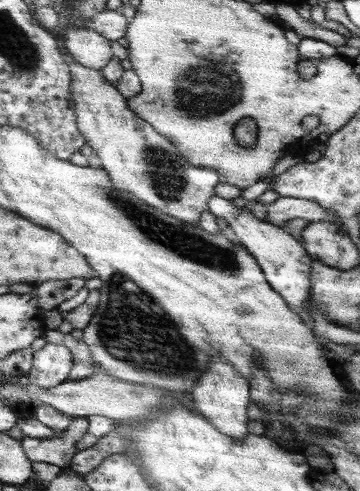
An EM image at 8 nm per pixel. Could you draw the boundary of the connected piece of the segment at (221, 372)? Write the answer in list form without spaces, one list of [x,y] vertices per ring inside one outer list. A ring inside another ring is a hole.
[[[211,358],[207,371],[199,377],[196,386],[191,390],[192,406],[214,428],[226,436],[238,440],[248,435],[248,405],[251,403],[250,383],[241,374],[232,368],[223,358]]]

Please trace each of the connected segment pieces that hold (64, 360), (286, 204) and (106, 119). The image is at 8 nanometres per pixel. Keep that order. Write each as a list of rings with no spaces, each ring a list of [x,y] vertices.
[[[47,342],[40,350],[34,351],[29,382],[48,390],[67,380],[72,365],[73,356],[68,347]]]
[[[279,197],[273,203],[267,205],[265,221],[284,228],[288,221],[304,219],[310,223],[333,222],[328,216],[329,212],[319,204],[300,198]]]
[[[64,49],[62,51],[71,72],[77,129],[98,156],[100,166],[108,173],[112,184],[138,196],[152,208],[182,222],[197,224],[200,215],[208,211],[208,201],[215,195],[214,188],[219,182],[216,170],[192,166],[168,138],[130,110],[127,99],[99,70],[78,64]]]

